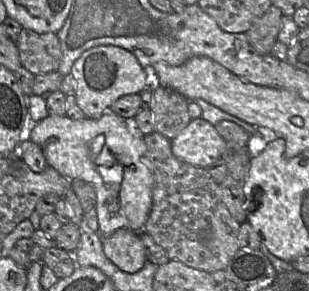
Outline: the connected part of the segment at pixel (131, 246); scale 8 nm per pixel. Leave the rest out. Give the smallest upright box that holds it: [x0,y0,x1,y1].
[103,229,147,274]

